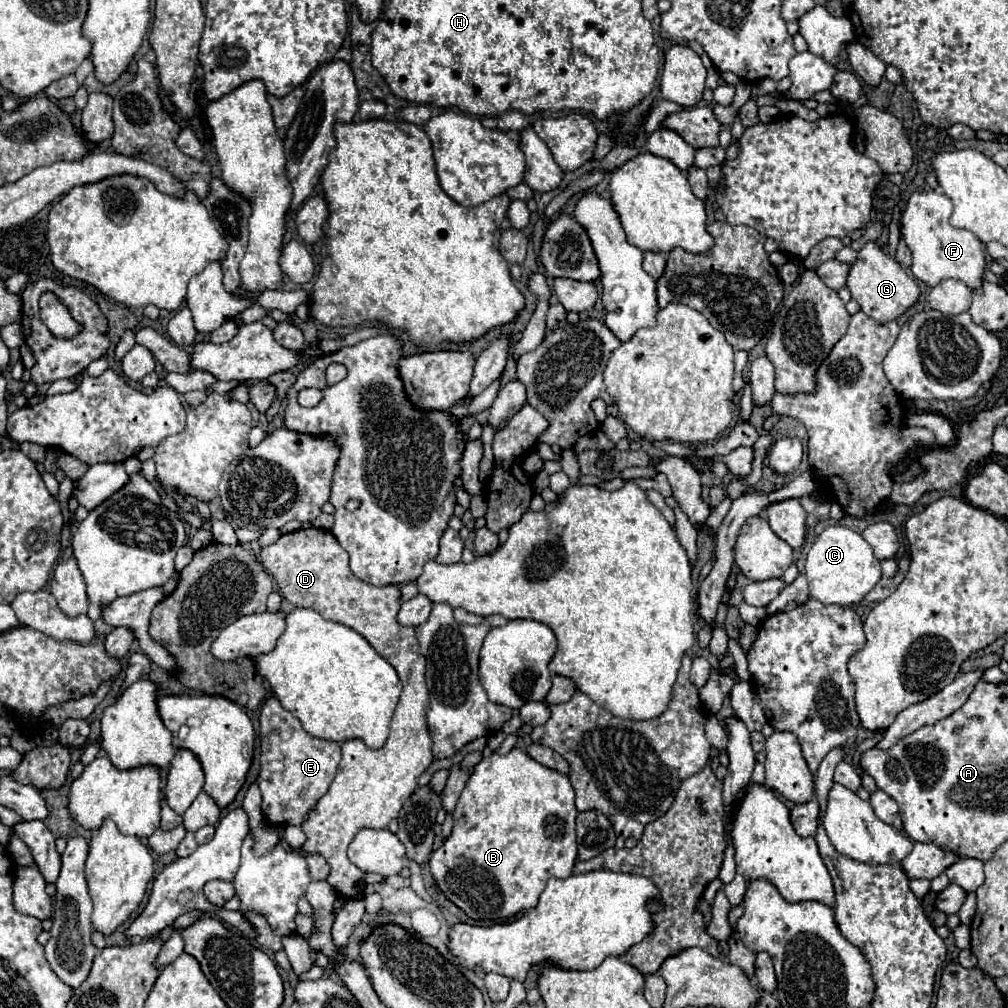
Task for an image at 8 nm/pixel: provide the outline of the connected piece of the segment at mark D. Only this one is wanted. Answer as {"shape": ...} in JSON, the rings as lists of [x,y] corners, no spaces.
{"shape":[[[303,528],[283,534],[275,544],[261,550],[265,570],[277,580],[279,592],[299,608],[311,608],[325,620],[345,624],[359,632],[399,674],[403,692],[391,720],[391,734],[383,748],[369,750],[361,740],[347,740],[341,744],[343,758],[339,762],[335,780],[329,792],[317,800],[301,824],[307,840],[299,848],[301,854],[321,854],[331,872],[325,878],[341,898],[361,898],[367,886],[365,872],[361,872],[349,858],[347,848],[361,828],[381,830],[397,818],[403,802],[415,792],[417,778],[433,762],[431,736],[427,732],[425,708],[429,704],[425,684],[425,658],[419,652],[415,628],[397,624],[399,588],[371,586],[359,580],[349,568],[349,556],[339,546],[337,538],[325,528]]]}

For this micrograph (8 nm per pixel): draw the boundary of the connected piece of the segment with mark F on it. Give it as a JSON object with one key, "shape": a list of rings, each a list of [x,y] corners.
{"shape":[[[937,190],[915,192],[909,198],[901,222],[903,222],[903,238],[913,256],[911,272],[917,280],[925,282],[927,286],[937,286],[947,278],[955,278],[965,282],[971,290],[979,292],[979,286],[983,284],[983,276],[985,276],[983,244],[973,232],[959,230],[949,224],[951,210],[953,210],[953,202]]]}

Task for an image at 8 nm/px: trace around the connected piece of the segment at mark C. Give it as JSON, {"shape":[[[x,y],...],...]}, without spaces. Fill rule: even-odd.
{"shape":[[[829,526],[817,536],[807,552],[805,576],[809,580],[811,598],[823,604],[849,606],[861,602],[875,588],[881,578],[881,562],[873,556],[871,546],[859,532],[847,526]]]}

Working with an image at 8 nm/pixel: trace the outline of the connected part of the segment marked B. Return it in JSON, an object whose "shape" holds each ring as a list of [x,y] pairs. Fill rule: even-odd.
{"shape":[[[485,748],[481,762],[473,766],[471,776],[459,796],[453,812],[453,832],[431,856],[431,874],[435,876],[443,894],[473,920],[495,922],[501,918],[511,918],[517,912],[537,904],[537,898],[545,890],[549,876],[571,876],[577,860],[575,816],[575,792],[569,776],[535,762],[521,748],[513,748],[505,756]]]}

